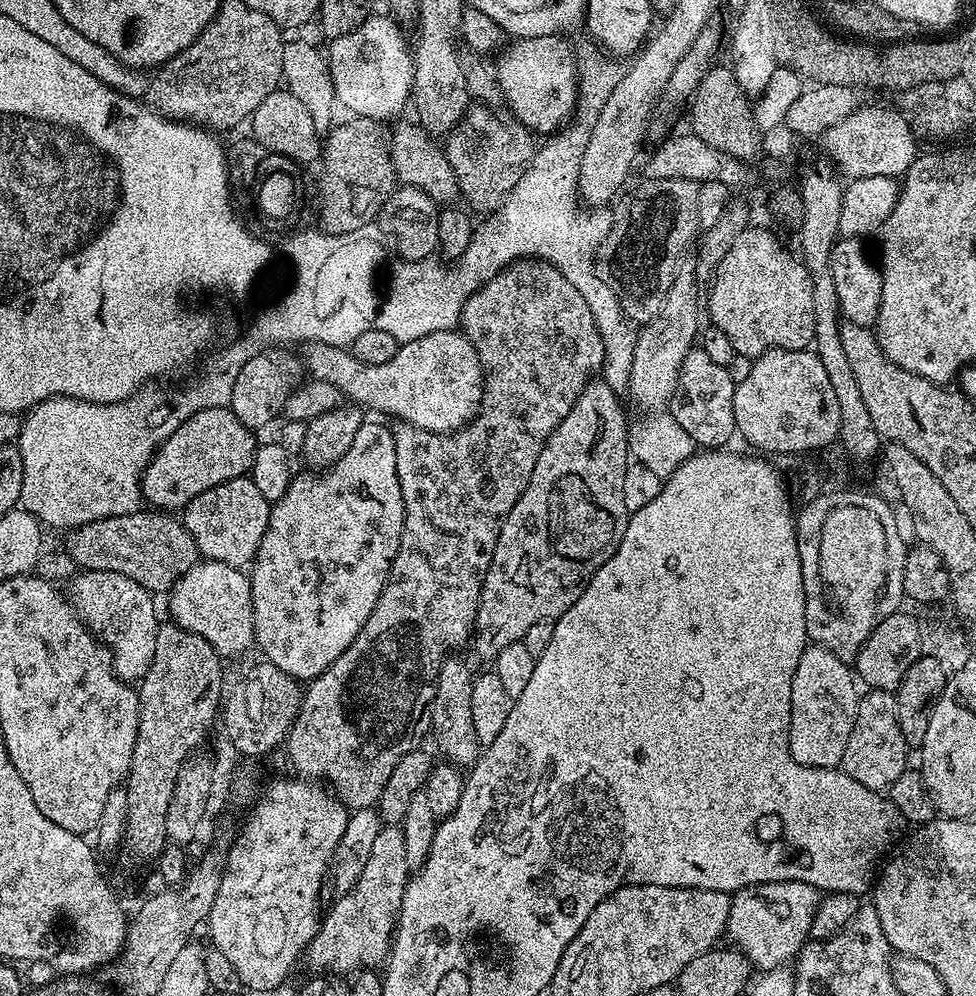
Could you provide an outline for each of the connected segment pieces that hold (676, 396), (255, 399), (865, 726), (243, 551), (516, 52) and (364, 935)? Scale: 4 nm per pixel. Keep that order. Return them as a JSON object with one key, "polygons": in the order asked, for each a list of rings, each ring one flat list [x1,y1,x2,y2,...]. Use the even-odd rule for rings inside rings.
{"polygons":[[[696,346,685,356,678,374,677,388,670,401,670,415,690,434,694,443,704,450,720,450,731,436,737,435,734,422,734,390,737,384,731,380,727,368,718,366]],[[284,346,268,348,265,352,254,354,254,358,250,358,250,362,246,362,242,370,238,370,230,407,247,428,259,430,266,427,275,416,279,417,292,391,305,379,301,357,292,352,295,351]],[[865,691,858,702,858,714,854,718,854,730,850,730,850,742,846,742,846,754,842,754,843,775,854,778,854,782,862,782,862,786,870,790,884,792,910,768,908,752,910,746,906,738,902,738,895,695]],[[239,476,198,494,198,498,182,510,182,523,190,538,194,538,194,546,203,559,226,562,226,566,243,569,256,559,271,513,272,504,262,498,252,479]],[[560,34,516,38,494,60,496,79,504,91,507,107,513,112,511,115,536,134,559,133,578,108,578,56,564,39]],[[381,827,374,847,370,849,370,858,362,866,362,874,350,891,343,893,332,909,323,913,316,937,308,944,306,958,308,964,320,974,355,974,361,970,372,970,383,965,388,959,388,949,392,947,392,937,396,927,396,916,400,912,402,894,410,879,410,869,406,862,406,838,403,827]]]}

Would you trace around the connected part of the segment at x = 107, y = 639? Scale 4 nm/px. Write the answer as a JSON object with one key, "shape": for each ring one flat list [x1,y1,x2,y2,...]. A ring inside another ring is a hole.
{"shape":[[81,571,76,575,68,596,77,616,109,647,113,668,120,680,131,684,143,680,153,662,160,625,153,595,128,575,114,571]]}

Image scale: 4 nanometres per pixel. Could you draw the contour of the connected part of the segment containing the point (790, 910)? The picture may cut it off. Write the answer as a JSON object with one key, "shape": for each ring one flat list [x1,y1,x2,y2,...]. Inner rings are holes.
{"shape":[[783,880,746,886,732,896,730,918,726,925,731,947,748,959,753,969,761,973,771,968,783,968,795,961,800,949,810,939,810,922,818,910,822,893,806,882]]}

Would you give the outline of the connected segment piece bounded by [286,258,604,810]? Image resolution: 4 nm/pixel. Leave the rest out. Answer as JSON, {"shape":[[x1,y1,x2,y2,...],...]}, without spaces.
{"shape":[[521,258,513,260,507,268,500,269,490,282,484,284,464,304,460,315,459,327,464,336,472,345,480,359,480,365,484,368,484,403,481,404,476,417,457,432,431,432,422,430,406,420,396,420,391,425,392,437,394,438,394,458,398,462,398,486,402,486,402,502,404,503,404,529,398,546,398,554,392,563,392,569,388,580,384,583,382,594,370,614,366,618,366,626,346,646,346,650,338,659,329,666,325,672,318,674,303,689,300,709,296,720,292,724,286,737,286,748,288,744,288,760,297,777,315,778,323,782,336,795,345,808,355,810,358,808,375,808,378,798,382,794,382,786,386,786,394,766,406,754,410,754,416,748,421,747,420,739,430,732,429,704,434,698,436,679,439,676,439,668,445,657,453,650,460,648,464,643,469,643,476,627,476,615,480,605,480,595,486,574,490,570,490,562,494,558,494,546,498,542,500,527,505,518,514,510,514,502,526,490,526,482,530,482,530,474,534,474,534,462,538,462,538,454,542,454,542,446,550,438,552,431,570,414,574,402,582,394,582,390,588,381,593,379,604,367,604,343,602,334,598,332,598,326,594,326,594,314,590,314,590,306,586,306,586,298,566,282,566,278,560,271,549,264,548,261,539,258]]}

